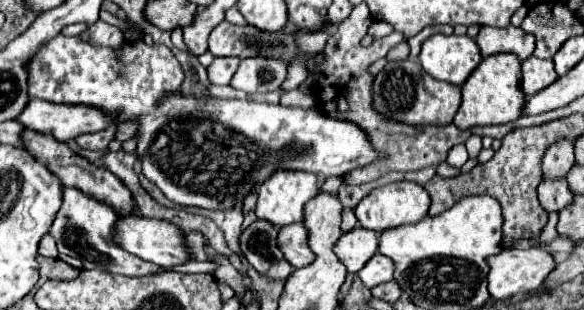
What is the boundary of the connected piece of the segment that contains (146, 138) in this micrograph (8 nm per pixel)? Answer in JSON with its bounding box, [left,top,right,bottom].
[27,34,379,210]

